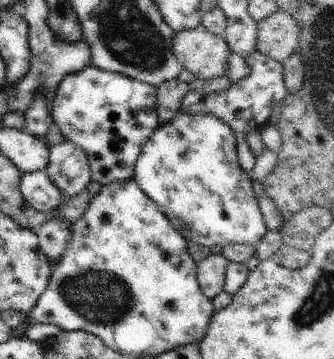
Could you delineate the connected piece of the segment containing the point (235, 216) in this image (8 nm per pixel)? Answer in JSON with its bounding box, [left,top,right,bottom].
[133,111,268,249]

